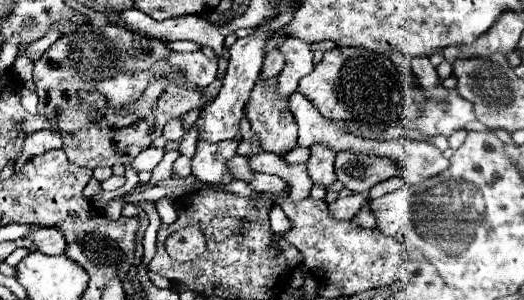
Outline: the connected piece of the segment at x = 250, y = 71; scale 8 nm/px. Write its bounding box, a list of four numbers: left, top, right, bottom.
[195,24,267,142]

